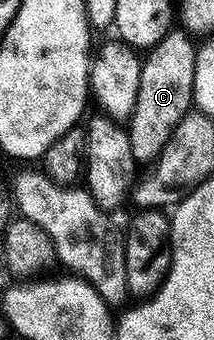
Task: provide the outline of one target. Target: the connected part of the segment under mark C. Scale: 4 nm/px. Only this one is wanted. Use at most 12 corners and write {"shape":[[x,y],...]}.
{"shape":[[183,29],[147,48],[126,125],[155,164],[193,110],[196,50]]}

